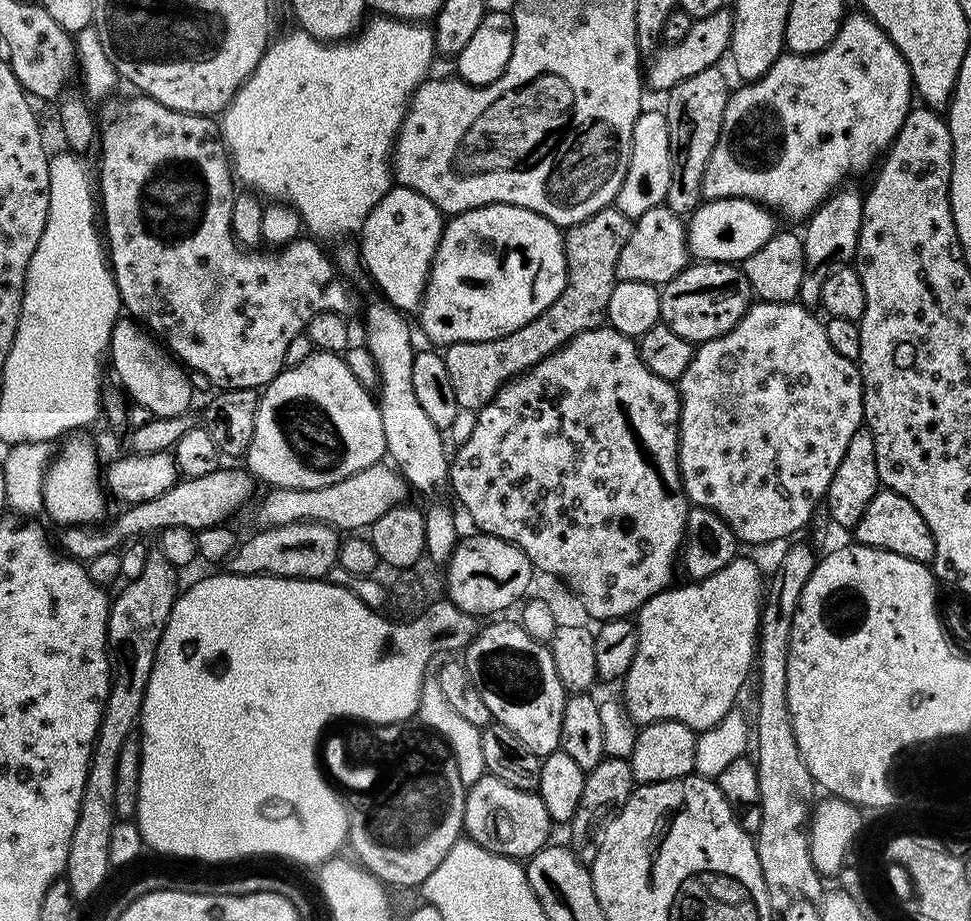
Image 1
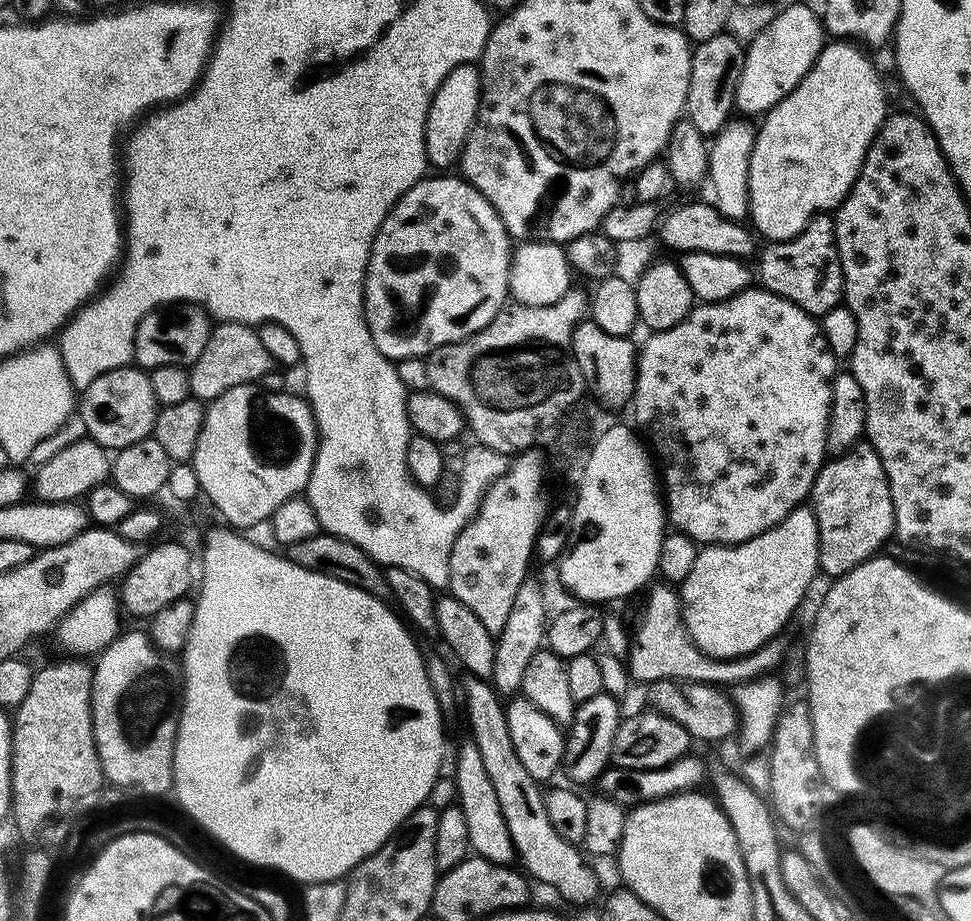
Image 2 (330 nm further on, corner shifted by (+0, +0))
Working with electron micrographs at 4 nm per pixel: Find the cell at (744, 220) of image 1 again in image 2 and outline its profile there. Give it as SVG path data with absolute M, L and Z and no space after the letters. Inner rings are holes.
M844 38L825 43L814 66L804 75L802 82L798 82L796 89L763 113L761 120L764 121L756 128L756 141L750 154L748 210L751 227L761 237L764 235L765 241L794 238L814 217L839 208L860 177L860 167L872 139L890 112L888 100L884 97L884 84L867 54L863 47Z

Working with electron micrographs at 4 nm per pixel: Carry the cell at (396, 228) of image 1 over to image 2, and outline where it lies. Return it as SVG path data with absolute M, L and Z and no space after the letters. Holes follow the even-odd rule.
M432 175L419 180L414 186L410 186L410 190L406 190L406 194L402 194L402 198L398 198L398 202L386 214L386 218L372 243L372 253L368 259L368 272L364 276L364 317L368 323L368 329L374 338L374 346L378 346L378 350L383 356L388 357L393 362L424 358L438 346L449 344L455 340L465 340L467 336L472 336L478 330L486 327L500 312L501 308L505 307L510 296L508 276L512 273L514 244L508 235L502 218L496 213L494 206L490 206L490 202L486 202L486 198L482 198L482 194L476 187L459 175Z

